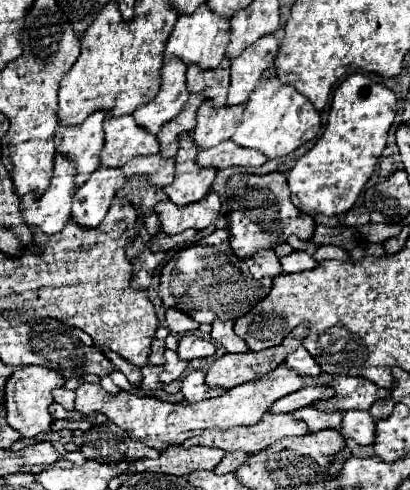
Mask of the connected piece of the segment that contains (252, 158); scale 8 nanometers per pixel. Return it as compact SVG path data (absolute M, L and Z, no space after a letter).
M231 140L221 142L219 146L209 148L209 150L201 150L199 156L197 156L197 164L201 168L211 166L211 168L217 168L217 170L229 168L229 166L253 166L253 168L259 168L265 162L267 162L265 154L249 150L249 148L241 148L241 146L233 144Z

